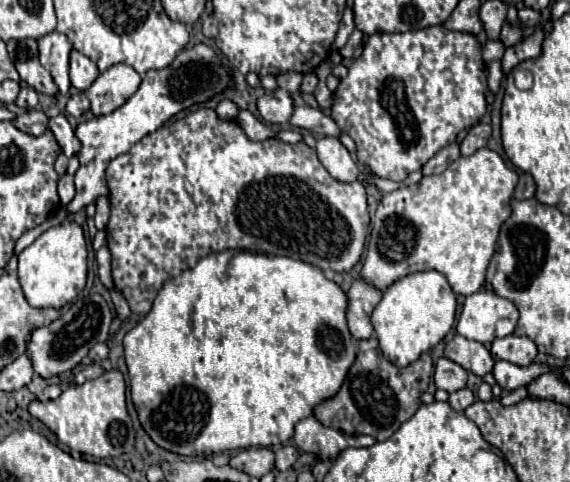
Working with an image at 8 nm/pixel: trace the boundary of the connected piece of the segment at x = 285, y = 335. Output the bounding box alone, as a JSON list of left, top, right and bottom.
[124,250,358,456]

